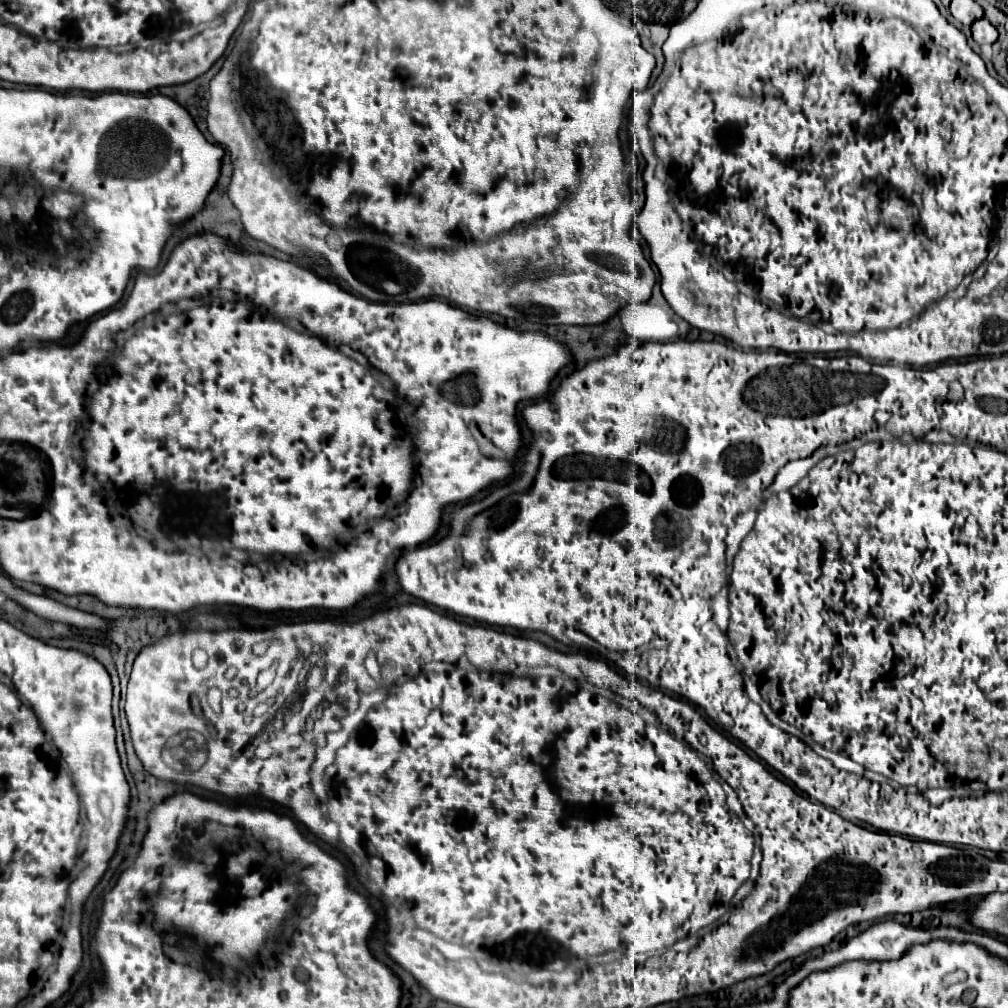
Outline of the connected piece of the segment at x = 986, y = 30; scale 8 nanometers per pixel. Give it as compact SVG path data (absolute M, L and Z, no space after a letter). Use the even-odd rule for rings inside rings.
M980 18L972 24L972 38L976 40L976 44L994 44L996 38L998 38L998 32L996 28L986 20L986 18Z

